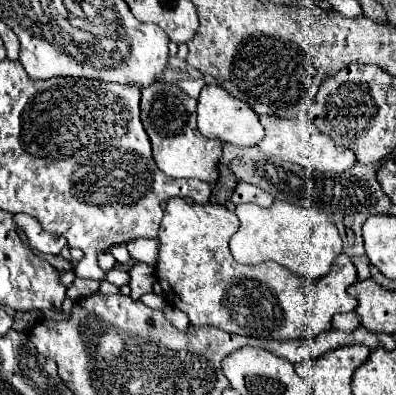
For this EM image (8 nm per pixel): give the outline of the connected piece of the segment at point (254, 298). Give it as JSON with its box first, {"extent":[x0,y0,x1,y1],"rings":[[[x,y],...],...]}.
{"extent":[155,198,357,340],"rings":[[[173,198],[167,208],[159,230],[159,258],[155,266],[157,282],[161,284],[167,302],[183,310],[193,326],[213,326],[231,334],[273,338],[273,340],[313,340],[317,334],[331,330],[331,318],[337,312],[351,312],[357,300],[347,294],[347,288],[357,282],[357,268],[347,254],[339,254],[331,272],[319,280],[305,280],[291,270],[275,264],[261,262],[257,266],[243,266],[233,260],[229,250],[231,236],[239,230],[239,220],[233,212],[219,204],[189,204]]]}

